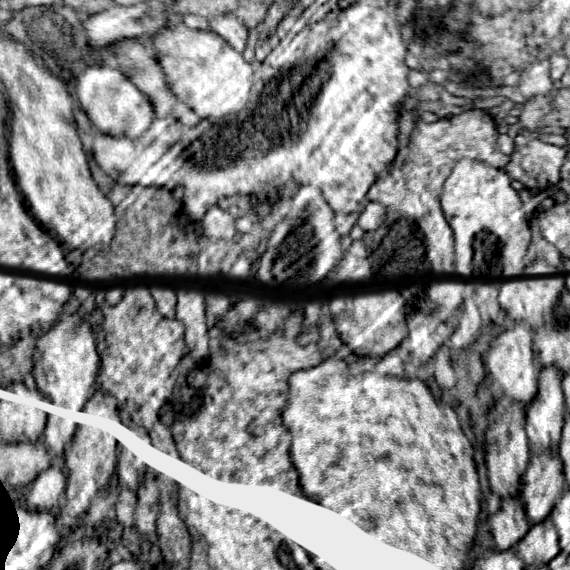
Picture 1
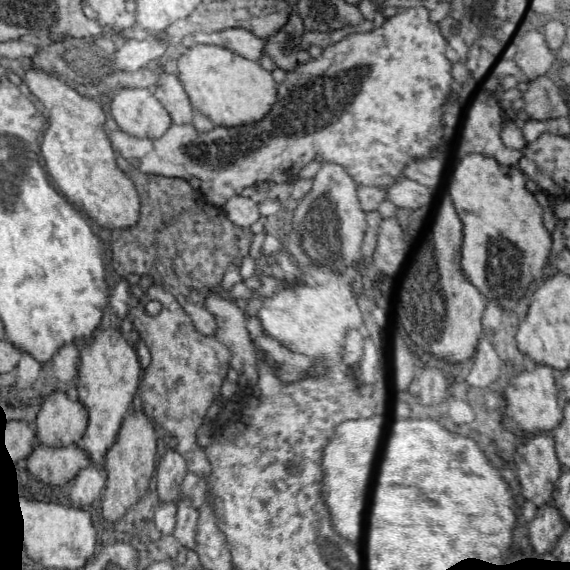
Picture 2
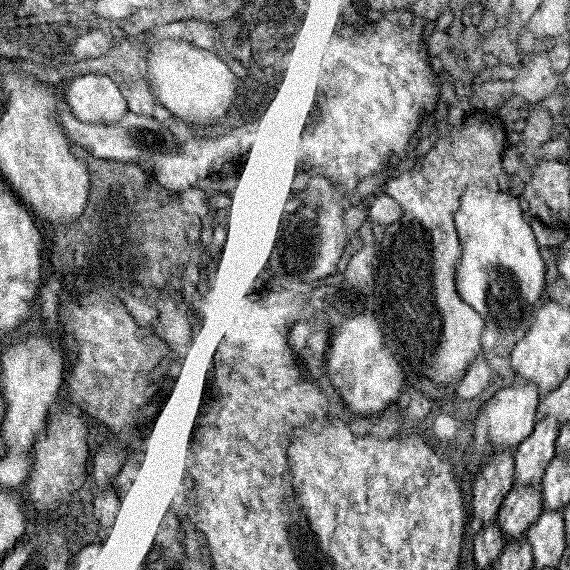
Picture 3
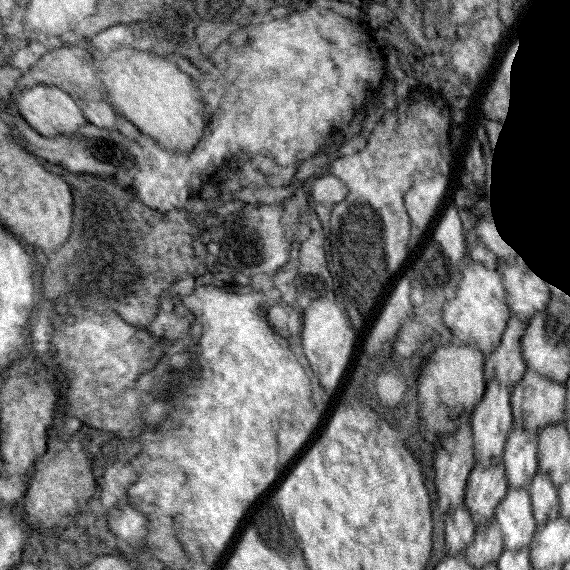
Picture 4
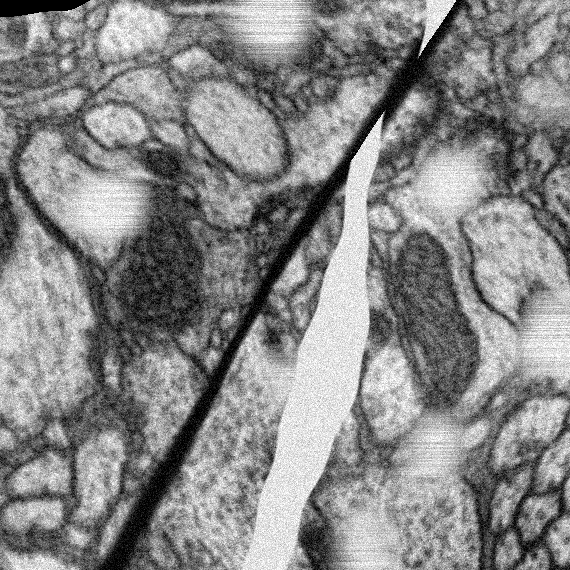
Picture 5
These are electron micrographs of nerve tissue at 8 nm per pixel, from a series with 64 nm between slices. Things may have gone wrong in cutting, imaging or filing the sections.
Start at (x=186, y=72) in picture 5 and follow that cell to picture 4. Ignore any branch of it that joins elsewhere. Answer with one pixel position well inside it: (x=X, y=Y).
(x=116, y=37)

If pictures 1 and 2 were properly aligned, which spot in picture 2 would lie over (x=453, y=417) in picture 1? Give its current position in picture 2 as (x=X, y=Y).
(x=474, y=445)

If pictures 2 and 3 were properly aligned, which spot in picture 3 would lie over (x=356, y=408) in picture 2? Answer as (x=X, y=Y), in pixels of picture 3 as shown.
(x=307, y=407)

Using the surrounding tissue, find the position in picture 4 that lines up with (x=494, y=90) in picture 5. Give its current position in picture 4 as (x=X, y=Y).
(x=429, y=57)

